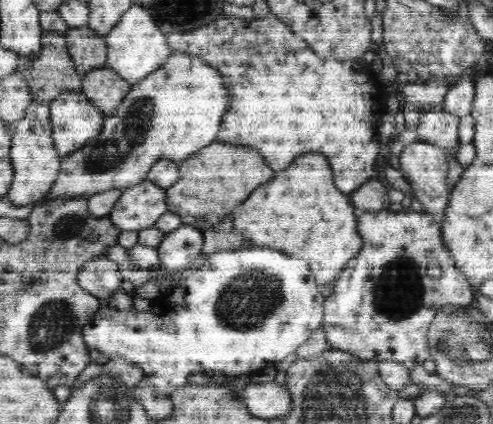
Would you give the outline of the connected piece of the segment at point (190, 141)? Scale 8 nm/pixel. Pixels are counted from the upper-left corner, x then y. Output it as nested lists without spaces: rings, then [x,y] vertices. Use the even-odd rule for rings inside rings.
[[[175,49],[158,70],[132,85],[129,94],[105,119],[100,135],[86,143],[81,150],[74,151],[62,158],[61,172],[52,190],[36,203],[42,204],[46,199],[60,195],[70,197],[86,195],[89,198],[98,192],[106,192],[107,189],[122,188],[125,190],[140,184],[147,180],[148,172],[152,164],[156,164],[156,160],[165,158],[180,163],[183,159],[217,141],[218,128],[221,128],[220,122],[223,120],[222,114],[229,110],[230,102],[232,102],[232,94],[230,94],[230,89],[224,88],[222,84],[220,69],[214,68],[201,58]]]

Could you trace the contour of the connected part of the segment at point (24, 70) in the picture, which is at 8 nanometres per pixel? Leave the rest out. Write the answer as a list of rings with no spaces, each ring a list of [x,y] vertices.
[[[46,31],[42,35],[41,43],[41,54],[36,59],[20,57],[17,66],[17,72],[24,77],[29,85],[33,100],[47,103],[56,99],[62,92],[80,91],[82,76],[77,73],[69,55],[65,35]]]

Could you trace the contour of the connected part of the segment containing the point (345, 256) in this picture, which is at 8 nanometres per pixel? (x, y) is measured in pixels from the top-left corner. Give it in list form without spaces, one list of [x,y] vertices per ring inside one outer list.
[[[322,154],[300,156],[290,168],[276,172],[270,184],[262,184],[244,204],[234,208],[232,224],[254,246],[278,248],[280,252],[308,260],[318,284],[336,280],[348,260],[362,248],[350,198],[334,186],[332,170]]]

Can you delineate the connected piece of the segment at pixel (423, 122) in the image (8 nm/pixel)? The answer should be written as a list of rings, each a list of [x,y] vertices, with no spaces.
[[[444,108],[427,109],[416,124],[417,141],[425,141],[448,150],[460,144],[458,116]]]

